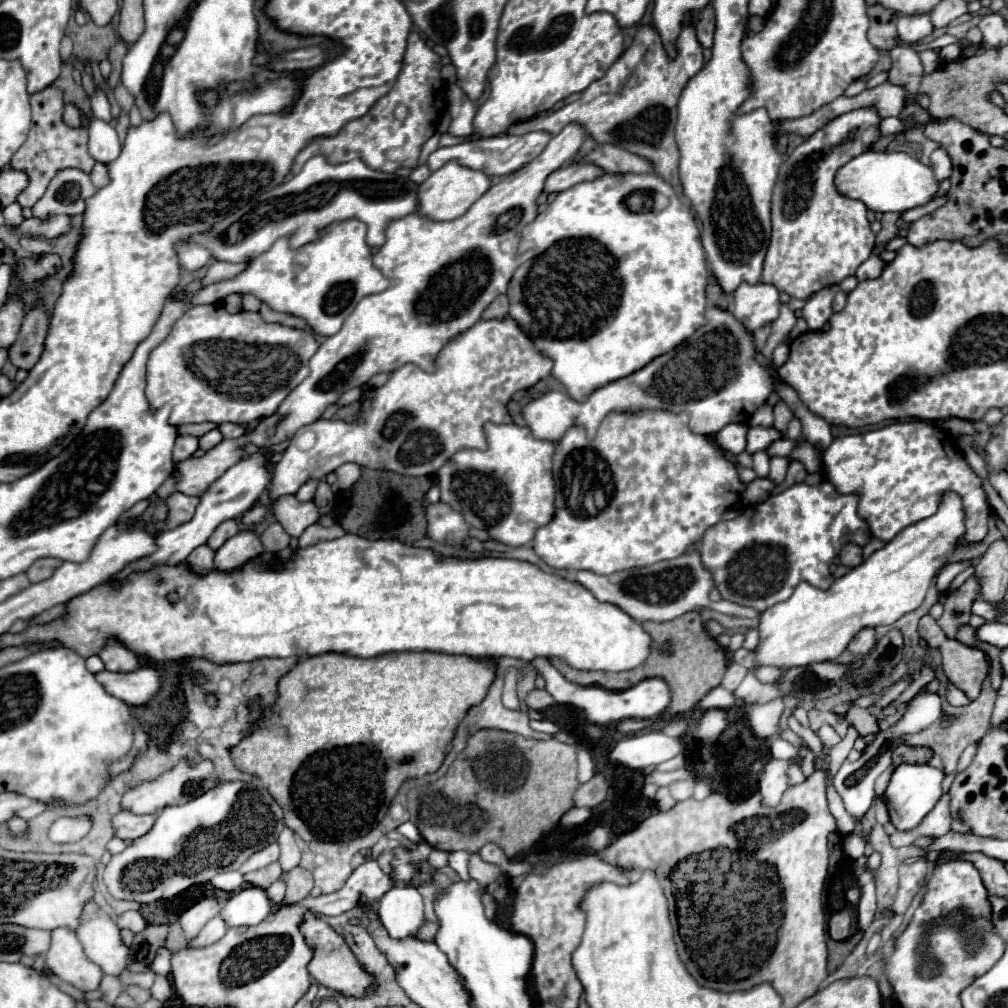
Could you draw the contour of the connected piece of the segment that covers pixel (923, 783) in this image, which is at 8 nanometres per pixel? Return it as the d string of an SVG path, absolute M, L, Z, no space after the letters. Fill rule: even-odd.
M901 764L895 768L891 782L885 790L885 804L889 808L891 822L897 830L913 830L921 824L921 820L933 810L935 802L941 798L941 782L943 782L943 770L933 768L929 764Z

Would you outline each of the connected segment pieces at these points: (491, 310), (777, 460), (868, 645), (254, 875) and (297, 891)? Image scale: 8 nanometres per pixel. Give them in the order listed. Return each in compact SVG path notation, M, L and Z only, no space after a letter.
M501 294L501 296L497 296L491 304L489 304L489 308L481 314L481 320L503 320L503 318L507 318L507 312L509 312L509 302L507 302L507 296L505 294Z
M771 456L769 458L771 462L771 472L769 472L769 480L779 486L783 484L785 480L785 474L787 474L787 468L789 468L789 458L781 458L781 456Z
M863 628L861 632L857 632L857 636L849 642L849 652L855 656L863 656L867 654L871 648L875 646L875 630L873 628Z
M273 862L261 870L245 874L245 882L259 886L259 888L267 888L269 884L273 884L279 878L279 874L281 874L281 866L279 866L279 862Z
M289 872L281 874L281 880L287 884L287 892L281 904L291 906L297 904L299 900L303 900L305 896L309 896L311 888L313 888L313 878L303 878L303 876L289 876Z

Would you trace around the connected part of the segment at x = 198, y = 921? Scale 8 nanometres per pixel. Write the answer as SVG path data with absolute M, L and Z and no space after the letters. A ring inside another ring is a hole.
M203 898L203 900L199 900L195 906L191 906L187 912L183 912L181 918L179 918L179 922L181 922L181 926L183 926L185 934L187 934L187 938L197 936L197 932L199 932L213 916L217 916L219 910L221 910L221 906L219 906L217 900Z

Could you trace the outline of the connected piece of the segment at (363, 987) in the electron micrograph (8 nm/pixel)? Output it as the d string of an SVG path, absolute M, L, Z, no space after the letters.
M305 912L303 922L301 922L301 934L305 938L305 942L309 944L309 948L313 950L313 958L307 964L309 976L335 992L341 992L345 996L363 996L367 992L373 992L373 976L367 974L361 964L357 964L357 958L353 956L353 952L349 952L349 946L345 944L345 940L341 940L341 936L323 920L319 920L313 912Z

